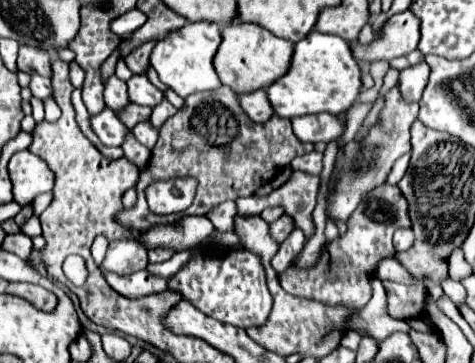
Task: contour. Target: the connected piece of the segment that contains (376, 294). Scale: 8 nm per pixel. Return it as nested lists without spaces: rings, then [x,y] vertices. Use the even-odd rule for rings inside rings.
[[[373,279],[373,297],[359,311],[359,315],[351,319],[351,323],[349,323],[351,329],[365,331],[367,335],[375,337],[377,341],[385,339],[387,335],[391,335],[395,331],[405,331],[405,333],[411,331],[411,325],[409,323],[399,321],[399,319],[393,319],[393,317],[387,315],[383,295],[385,295],[385,289],[383,289],[381,281],[379,279]]]

